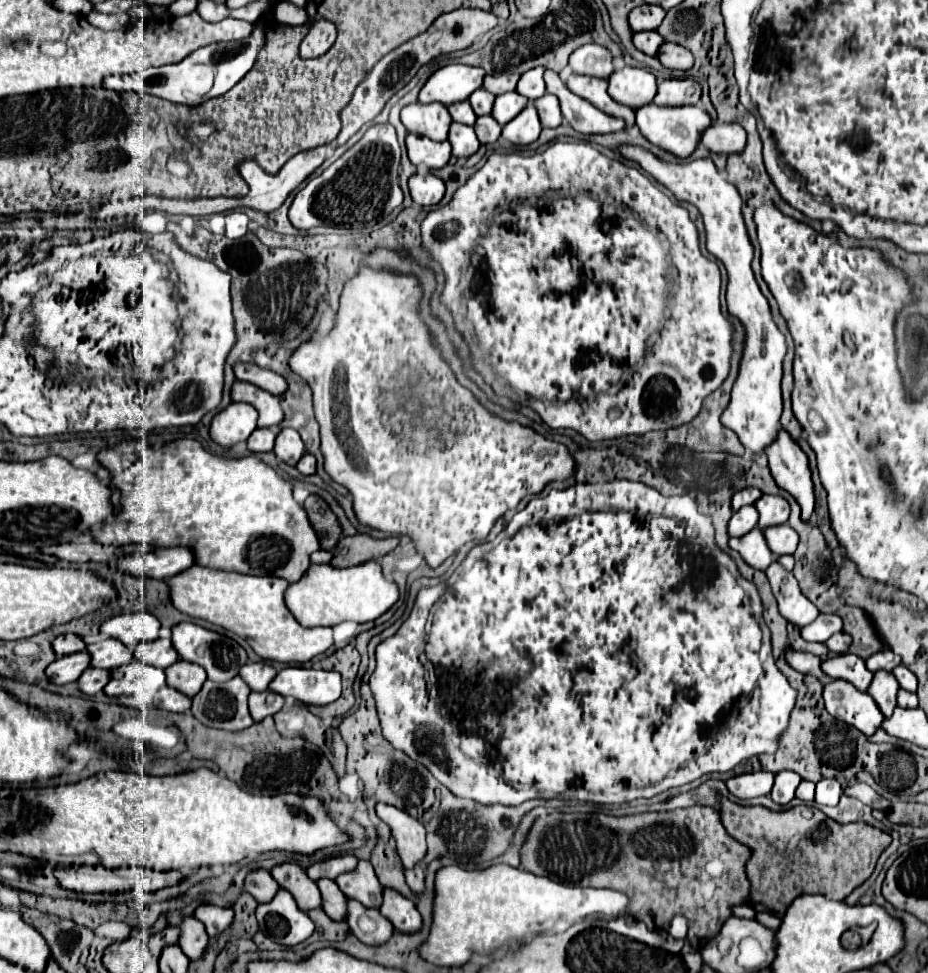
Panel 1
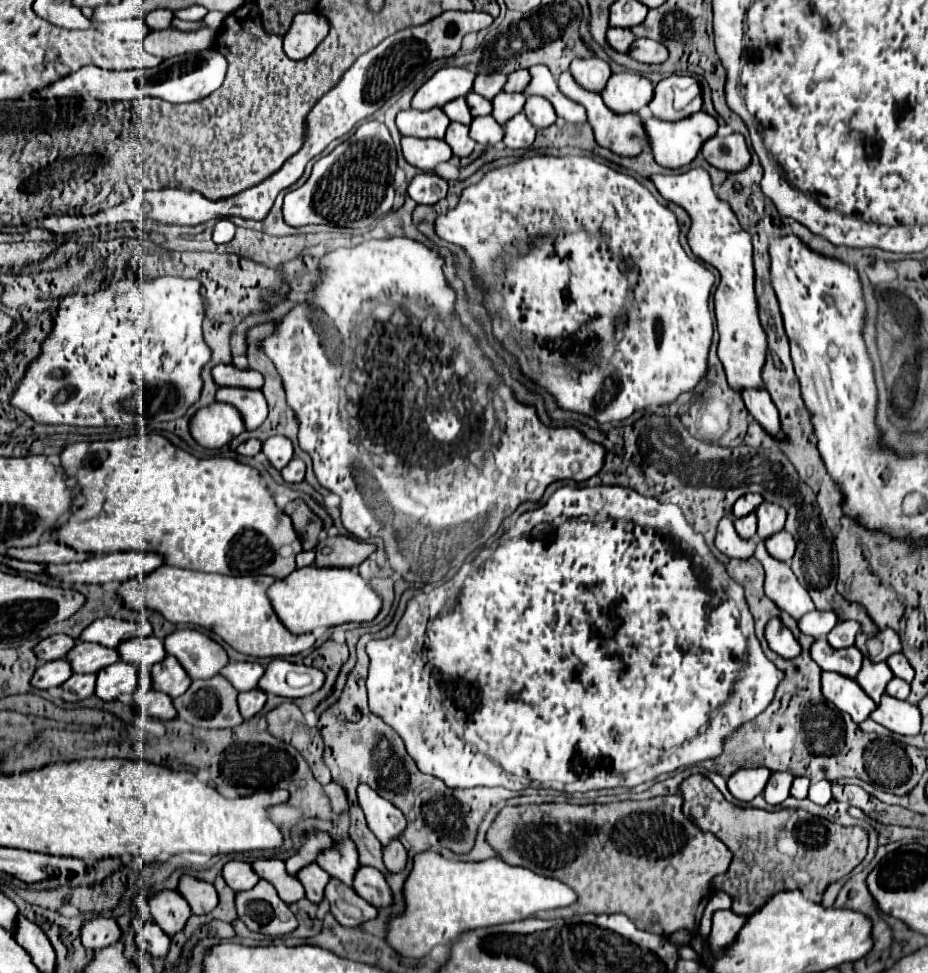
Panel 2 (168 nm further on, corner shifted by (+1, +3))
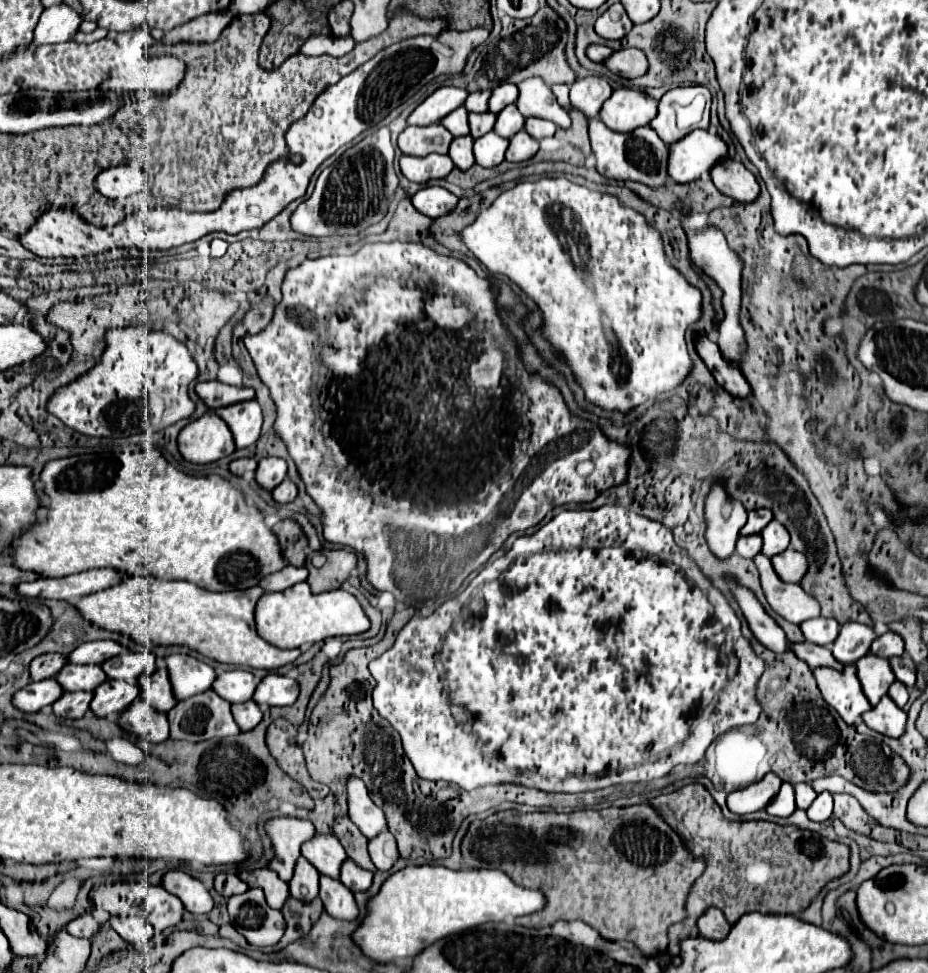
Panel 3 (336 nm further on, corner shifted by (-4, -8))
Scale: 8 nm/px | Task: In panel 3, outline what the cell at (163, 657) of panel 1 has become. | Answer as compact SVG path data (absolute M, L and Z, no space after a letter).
M122 651L120 655L102 663L102 671L108 679L122 679L122 681L136 681L142 673L152 673L156 669L156 659L152 653L142 651Z

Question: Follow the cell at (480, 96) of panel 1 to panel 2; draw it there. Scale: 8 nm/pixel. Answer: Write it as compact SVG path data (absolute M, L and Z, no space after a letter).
M471 92L469 96L467 96L467 106L469 106L469 110L471 110L471 116L473 118L477 118L477 116L487 116L487 114L491 114L491 102L487 100L487 98L481 98L477 92Z

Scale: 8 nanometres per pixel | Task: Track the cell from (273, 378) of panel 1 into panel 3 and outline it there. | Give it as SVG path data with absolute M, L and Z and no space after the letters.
M206 381L206 383L196 383L196 395L204 401L204 405L208 409L218 409L218 407L226 407L232 403L240 403L240 401L248 401L254 399L254 389L248 387L232 387L220 381Z

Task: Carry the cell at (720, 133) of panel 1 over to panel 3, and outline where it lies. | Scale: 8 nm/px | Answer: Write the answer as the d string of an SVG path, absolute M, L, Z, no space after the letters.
M722 159L712 171L712 181L716 189L728 197L732 197L738 203L750 203L758 197L760 185L756 177L734 159Z

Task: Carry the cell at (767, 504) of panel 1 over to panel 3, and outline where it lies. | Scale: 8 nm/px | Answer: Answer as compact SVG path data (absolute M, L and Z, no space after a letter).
M772 519L764 529L762 529L762 539L764 539L764 545L762 545L762 553L766 557L774 557L782 551L786 551L788 543L790 543L790 535L786 531L786 527L782 527L776 519Z

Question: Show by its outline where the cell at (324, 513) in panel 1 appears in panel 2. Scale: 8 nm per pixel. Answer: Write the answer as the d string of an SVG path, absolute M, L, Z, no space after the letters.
M301 498L289 502L285 512L293 520L293 526L303 542L303 550L315 550L319 544L319 532L323 530L323 520Z

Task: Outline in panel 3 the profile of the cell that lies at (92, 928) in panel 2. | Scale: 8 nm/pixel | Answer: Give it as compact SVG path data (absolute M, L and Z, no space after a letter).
M84 913L76 919L72 919L68 925L66 925L66 931L74 937L84 937L84 939L90 939L96 931L98 931L98 921L90 915L90 913Z

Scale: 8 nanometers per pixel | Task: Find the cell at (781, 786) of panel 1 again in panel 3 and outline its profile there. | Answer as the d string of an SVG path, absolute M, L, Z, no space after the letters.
M782 783L780 793L766 805L766 813L774 817L790 817L796 809L794 803L794 787L790 783Z

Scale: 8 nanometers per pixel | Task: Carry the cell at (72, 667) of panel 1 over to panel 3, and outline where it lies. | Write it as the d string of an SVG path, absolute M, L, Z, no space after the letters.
M54 679L28 683L24 689L12 695L12 705L24 713L36 713L46 705L52 705L62 695L62 687Z

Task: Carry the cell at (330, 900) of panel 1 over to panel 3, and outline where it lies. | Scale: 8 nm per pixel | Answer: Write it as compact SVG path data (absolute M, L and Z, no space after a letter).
M298 857L298 865L294 867L294 877L288 881L288 887L292 897L312 901L318 897L318 871L304 857Z

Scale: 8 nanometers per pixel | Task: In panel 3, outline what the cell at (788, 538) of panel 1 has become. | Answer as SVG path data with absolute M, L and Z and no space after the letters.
M786 549L784 553L774 555L772 561L774 561L774 569L778 569L778 577L782 577L782 581L800 583L808 571L806 555L798 553L794 549Z

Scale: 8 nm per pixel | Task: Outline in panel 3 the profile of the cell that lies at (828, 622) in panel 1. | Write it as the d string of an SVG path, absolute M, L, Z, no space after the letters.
M818 617L818 619L808 619L800 623L800 629L806 637L806 641L816 643L816 645L832 645L838 637L840 625L834 619L826 619L826 617Z

